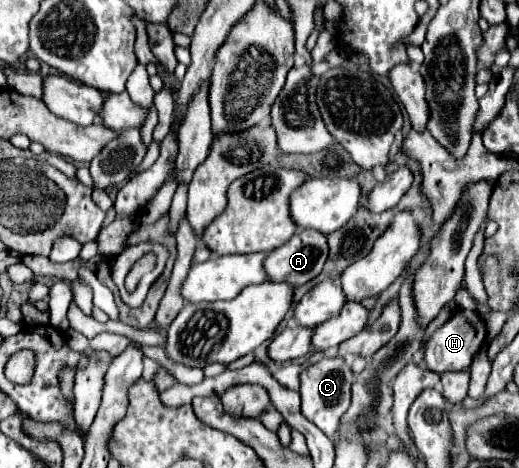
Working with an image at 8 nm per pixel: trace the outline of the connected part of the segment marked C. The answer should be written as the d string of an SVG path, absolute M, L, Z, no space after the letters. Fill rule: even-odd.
M322 358L320 362L304 368L300 374L300 396L302 396L302 414L314 422L326 436L332 436L338 430L340 416L348 410L350 406L350 396L352 396L352 380L354 372L348 366L346 360L342 358Z

